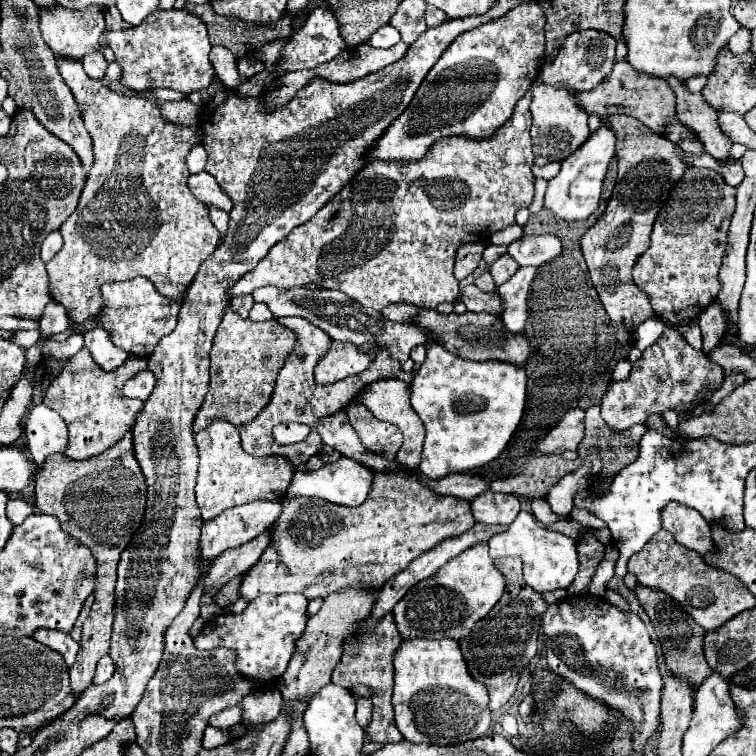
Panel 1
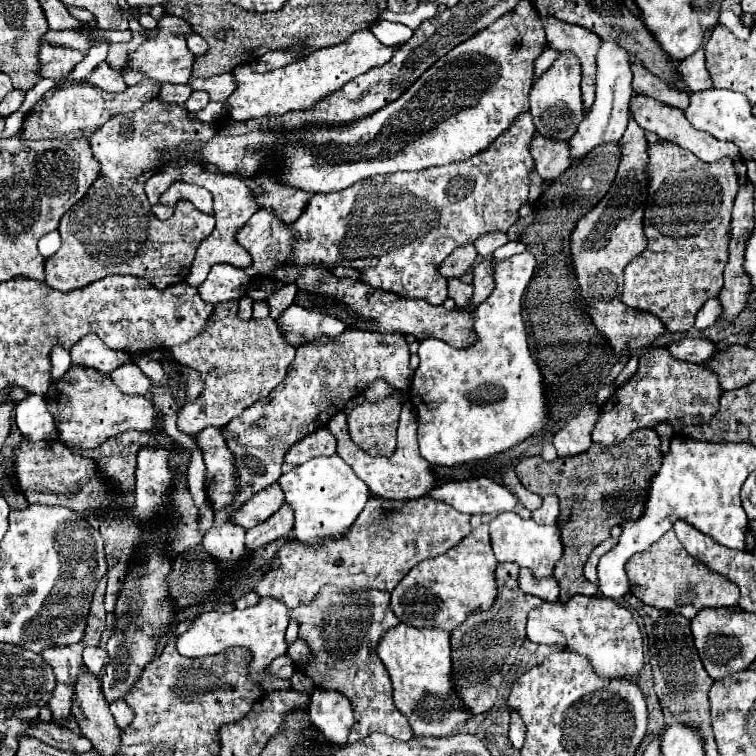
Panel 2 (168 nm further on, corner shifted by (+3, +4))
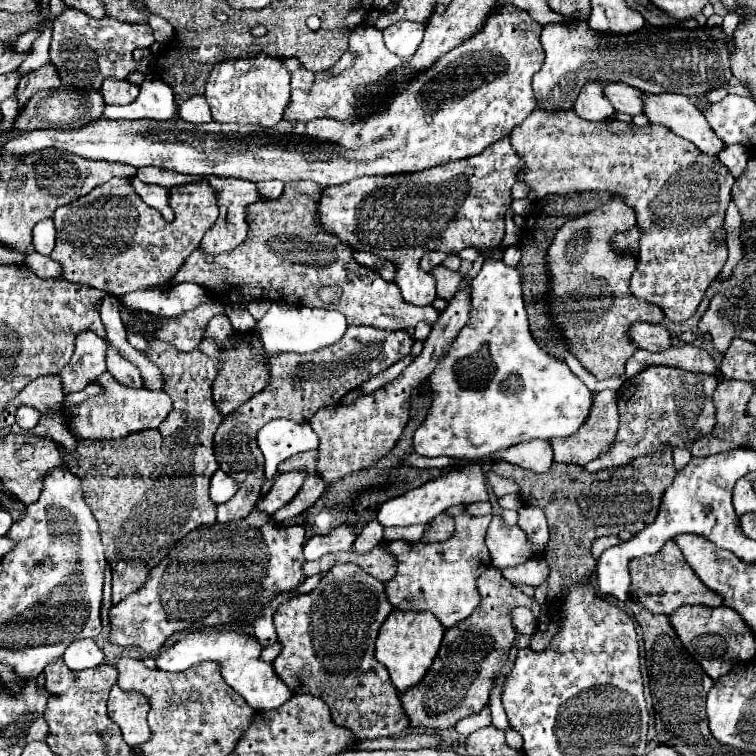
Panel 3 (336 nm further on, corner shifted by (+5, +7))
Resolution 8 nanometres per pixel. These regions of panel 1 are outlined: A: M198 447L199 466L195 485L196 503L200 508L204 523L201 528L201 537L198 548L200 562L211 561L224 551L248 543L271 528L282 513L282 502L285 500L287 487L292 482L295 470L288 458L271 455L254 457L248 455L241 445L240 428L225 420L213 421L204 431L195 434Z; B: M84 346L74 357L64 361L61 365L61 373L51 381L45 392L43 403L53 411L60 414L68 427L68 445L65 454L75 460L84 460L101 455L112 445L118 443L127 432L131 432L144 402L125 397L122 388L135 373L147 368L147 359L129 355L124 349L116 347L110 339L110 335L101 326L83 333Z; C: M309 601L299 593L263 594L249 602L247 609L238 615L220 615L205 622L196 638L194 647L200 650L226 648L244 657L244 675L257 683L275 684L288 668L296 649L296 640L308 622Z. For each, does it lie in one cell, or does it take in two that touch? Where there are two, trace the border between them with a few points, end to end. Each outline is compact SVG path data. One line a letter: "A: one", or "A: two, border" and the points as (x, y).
A: two, border (281, 502), (267, 499), (251, 500), (224, 509), (204, 521)
B: two, border (83, 348), (98, 365), (107, 371), (117, 367), (129, 355)
C: one

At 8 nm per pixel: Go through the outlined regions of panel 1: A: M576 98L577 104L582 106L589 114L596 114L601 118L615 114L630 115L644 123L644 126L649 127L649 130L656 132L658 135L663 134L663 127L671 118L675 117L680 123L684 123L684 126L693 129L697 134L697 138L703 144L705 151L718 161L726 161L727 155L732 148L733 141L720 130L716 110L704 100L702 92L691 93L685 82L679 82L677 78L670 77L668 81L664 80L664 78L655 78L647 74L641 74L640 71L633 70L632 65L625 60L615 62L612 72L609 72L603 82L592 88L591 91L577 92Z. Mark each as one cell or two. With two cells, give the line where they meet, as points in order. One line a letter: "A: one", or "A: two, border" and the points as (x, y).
A: two, border (669, 80), (669, 85), (674, 95), (674, 116)

